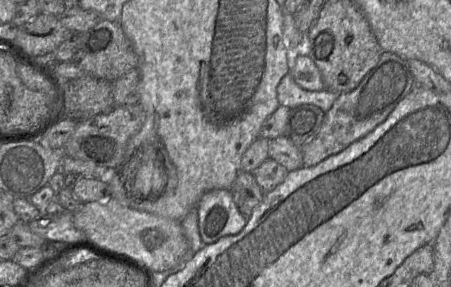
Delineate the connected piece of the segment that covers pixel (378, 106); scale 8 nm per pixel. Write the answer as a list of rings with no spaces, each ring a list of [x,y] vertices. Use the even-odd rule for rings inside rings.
[[[382,51],[376,66],[366,74],[360,84],[355,89],[338,95],[332,107],[325,113],[318,133],[299,146],[303,157],[303,167],[317,165],[370,133],[386,120],[398,103],[416,85],[407,60],[403,60],[394,53]]]

